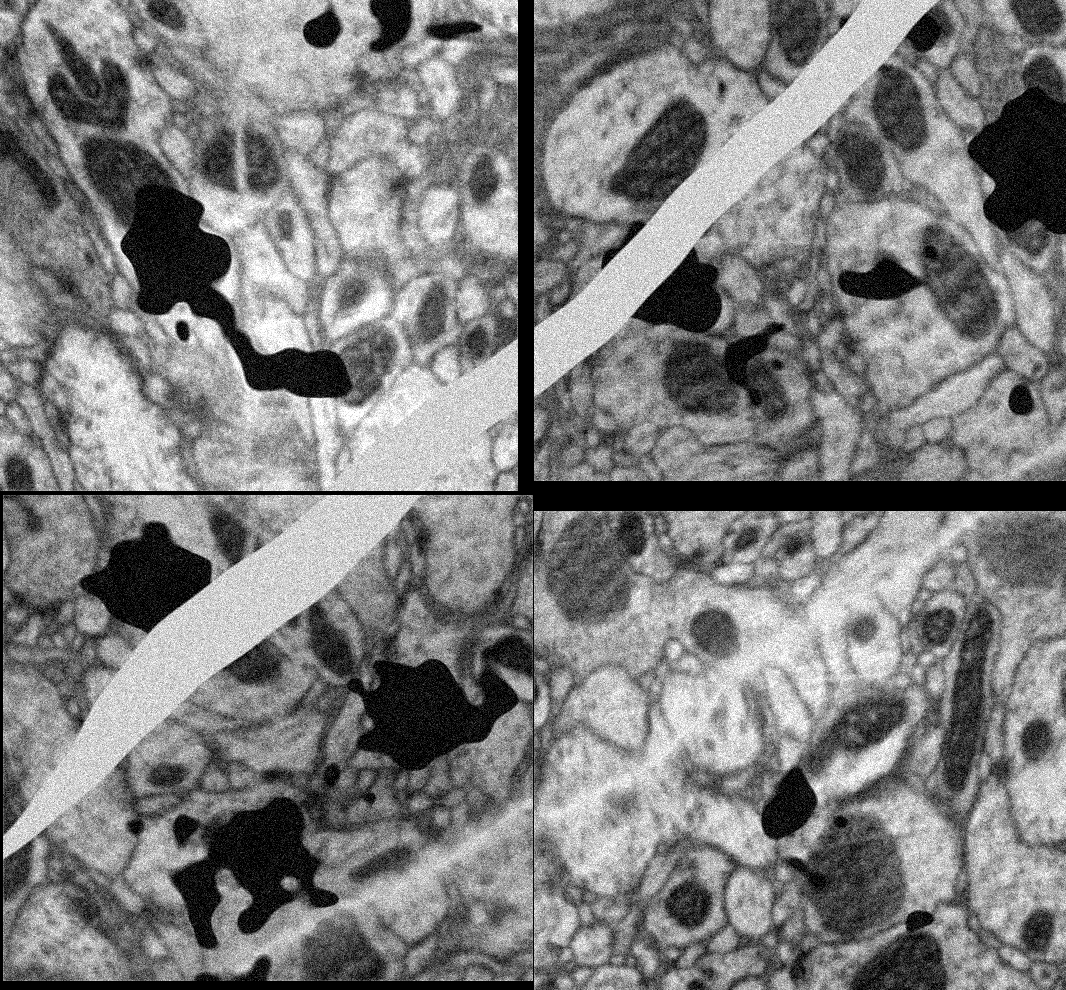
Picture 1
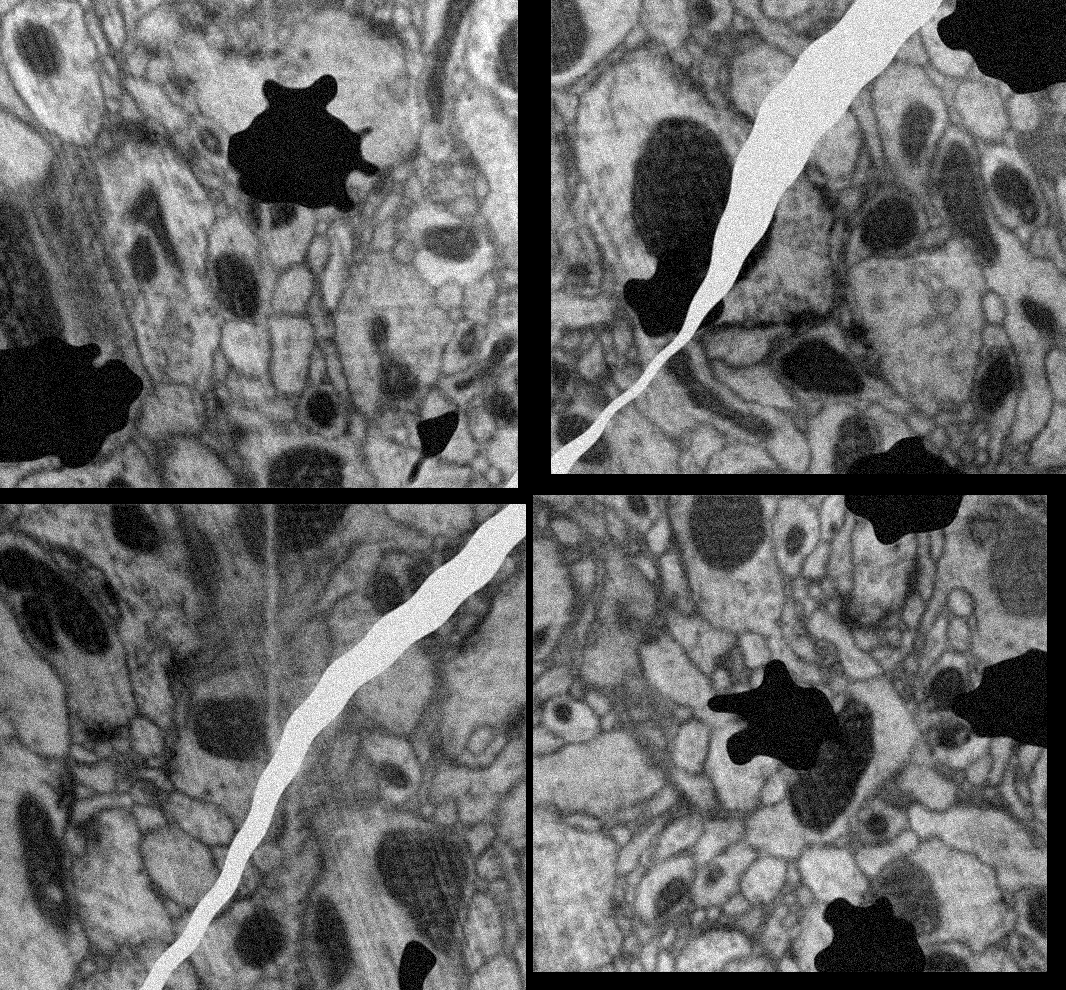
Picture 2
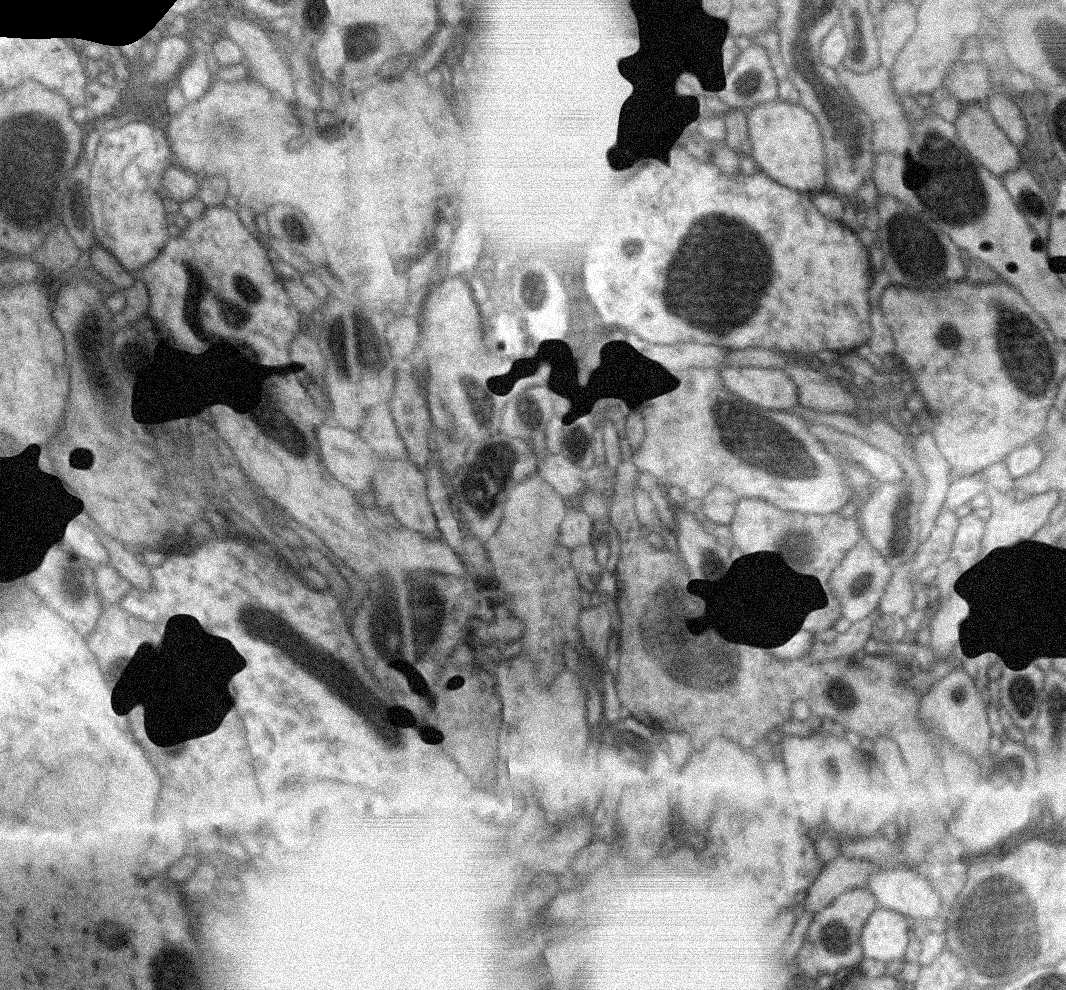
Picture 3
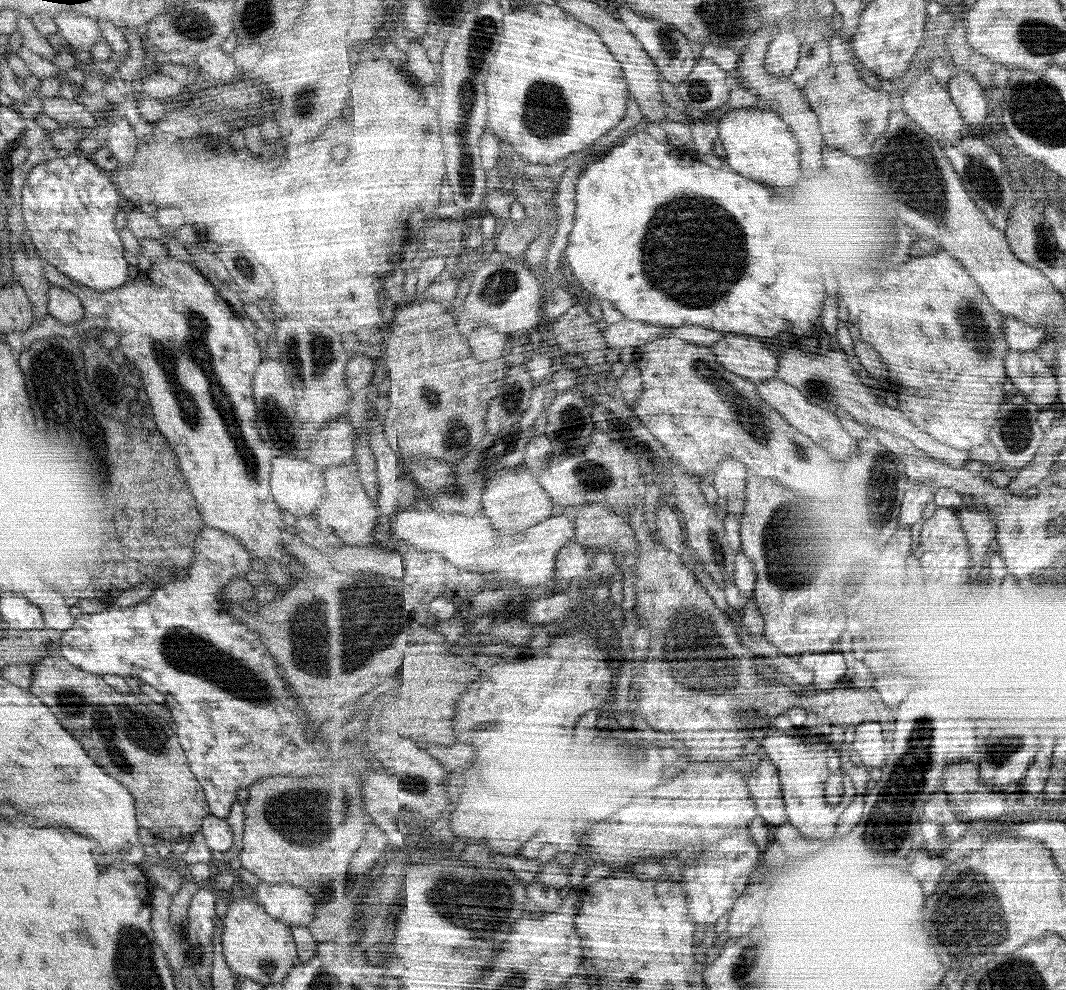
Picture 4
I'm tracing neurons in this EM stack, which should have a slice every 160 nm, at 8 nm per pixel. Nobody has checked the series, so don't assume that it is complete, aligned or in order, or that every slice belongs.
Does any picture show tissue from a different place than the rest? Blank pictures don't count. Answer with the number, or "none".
none

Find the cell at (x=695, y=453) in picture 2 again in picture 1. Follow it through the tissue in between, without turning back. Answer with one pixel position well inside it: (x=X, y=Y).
(x=641, y=439)

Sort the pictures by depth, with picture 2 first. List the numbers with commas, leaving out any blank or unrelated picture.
2, 4, 3, 1

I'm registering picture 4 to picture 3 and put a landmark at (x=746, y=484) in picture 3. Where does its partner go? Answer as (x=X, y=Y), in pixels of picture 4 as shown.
(x=745, y=465)

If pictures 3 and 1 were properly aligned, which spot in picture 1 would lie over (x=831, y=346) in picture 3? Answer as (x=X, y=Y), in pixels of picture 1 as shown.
(x=780, y=271)

